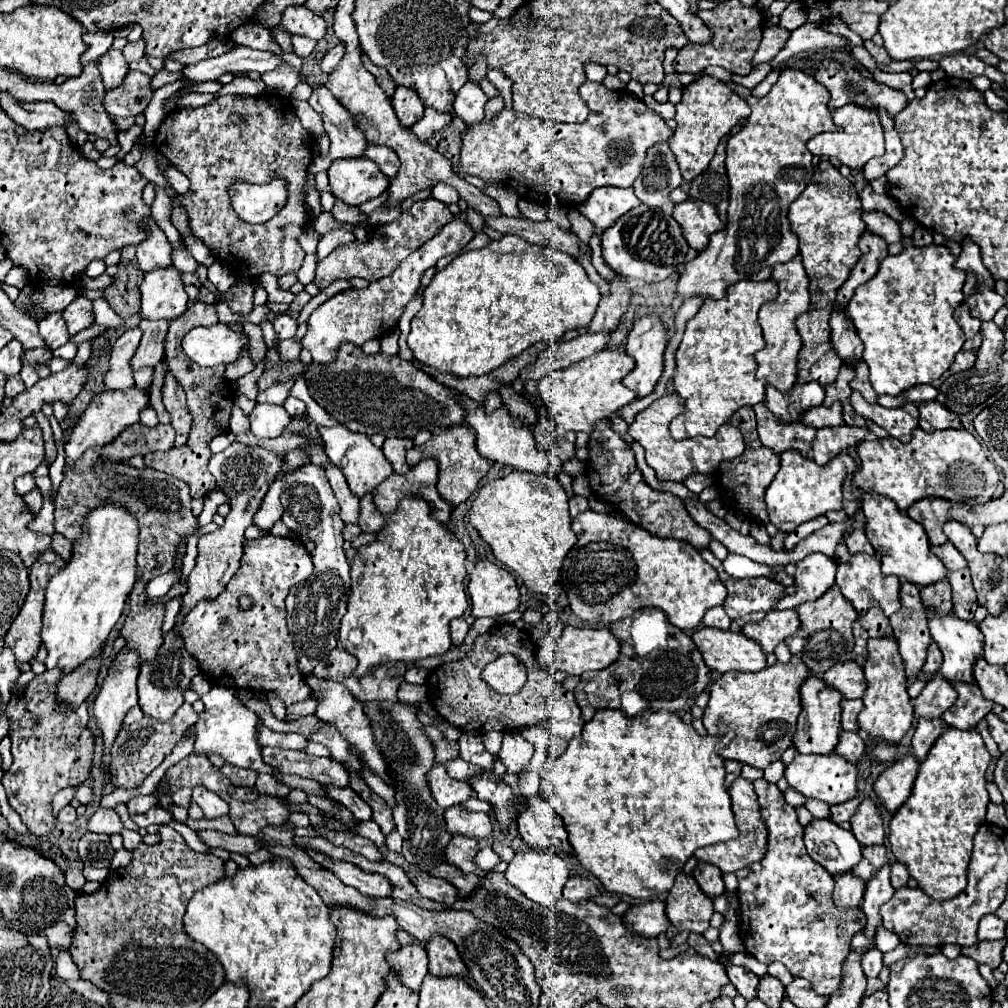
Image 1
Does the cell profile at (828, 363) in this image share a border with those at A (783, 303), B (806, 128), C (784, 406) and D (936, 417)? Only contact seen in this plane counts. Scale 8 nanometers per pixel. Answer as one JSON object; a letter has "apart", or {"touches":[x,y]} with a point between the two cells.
{"A":{"touches":[802,314]},"B":{"touches":[788,209]},"C":{"touches":[811,381]},"D":"apart"}

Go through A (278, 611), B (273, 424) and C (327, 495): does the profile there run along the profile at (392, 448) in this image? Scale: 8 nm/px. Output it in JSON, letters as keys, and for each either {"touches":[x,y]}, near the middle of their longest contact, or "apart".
{"A":"apart","B":"apart","C":"apart"}

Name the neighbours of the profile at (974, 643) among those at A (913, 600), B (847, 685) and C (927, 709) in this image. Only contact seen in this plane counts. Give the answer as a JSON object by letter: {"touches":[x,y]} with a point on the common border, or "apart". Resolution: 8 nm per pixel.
{"A":{"touches":[928,626]},"B":"apart","C":{"touches":[945,679]}}

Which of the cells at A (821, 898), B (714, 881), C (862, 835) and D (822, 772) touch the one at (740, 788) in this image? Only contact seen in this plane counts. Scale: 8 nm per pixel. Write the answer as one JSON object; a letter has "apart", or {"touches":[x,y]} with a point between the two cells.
{"A":{"touches":[766,828]},"B":{"touches":[712,864]},"C":"apart","D":"apart"}

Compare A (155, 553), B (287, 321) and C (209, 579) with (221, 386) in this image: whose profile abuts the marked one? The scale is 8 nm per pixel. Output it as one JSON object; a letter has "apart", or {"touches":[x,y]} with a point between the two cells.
{"A":{"touches":[172,475]},"B":"apart","C":{"touches":[211,472]}}

